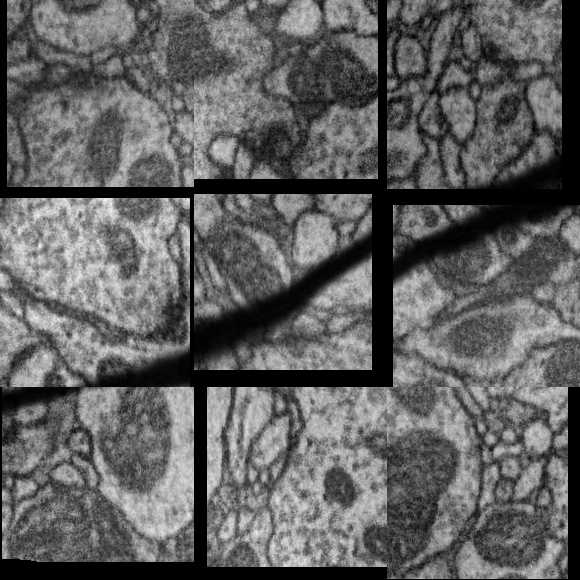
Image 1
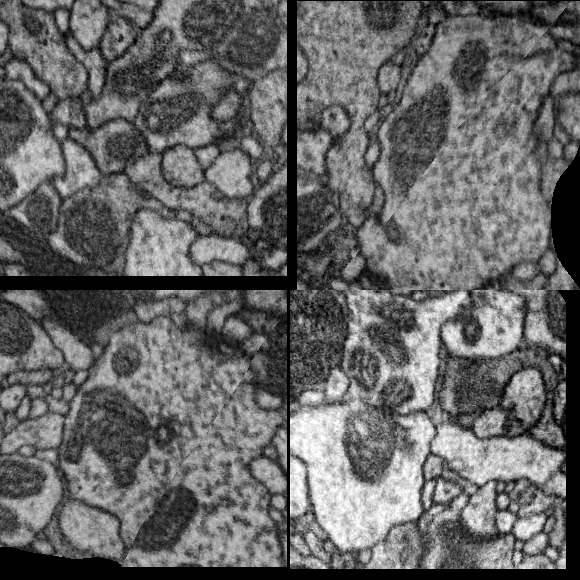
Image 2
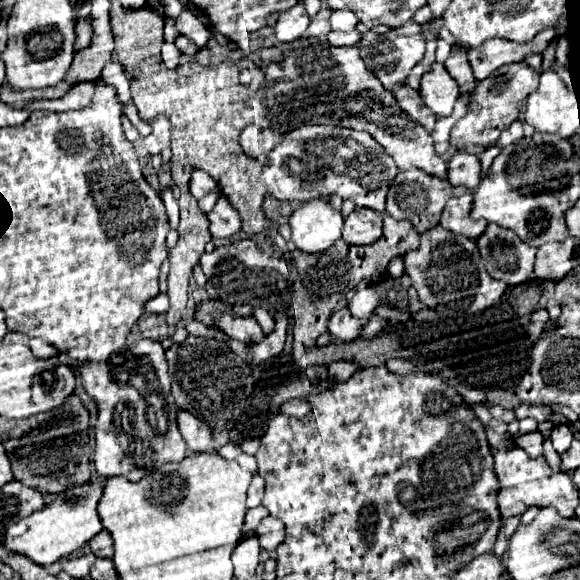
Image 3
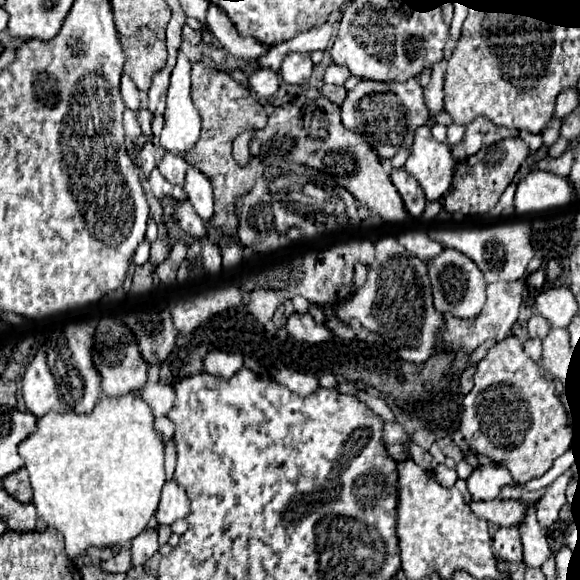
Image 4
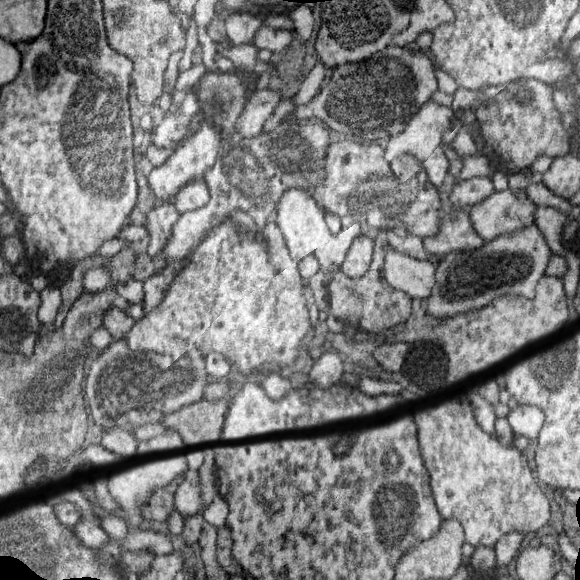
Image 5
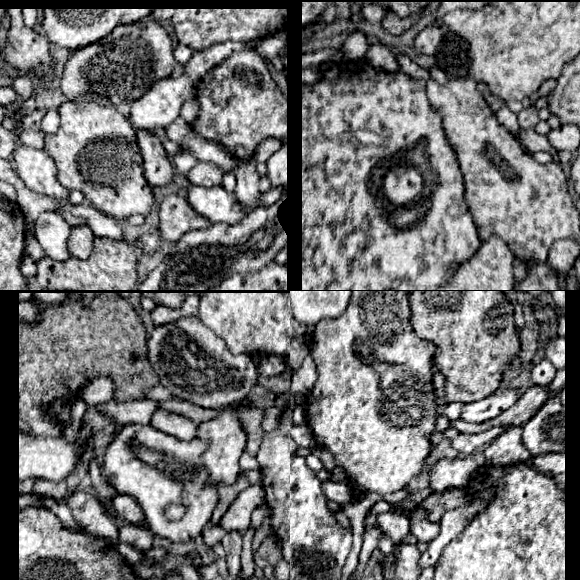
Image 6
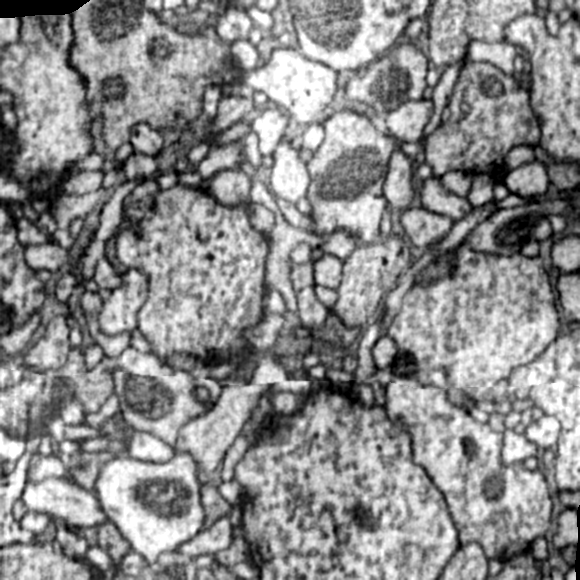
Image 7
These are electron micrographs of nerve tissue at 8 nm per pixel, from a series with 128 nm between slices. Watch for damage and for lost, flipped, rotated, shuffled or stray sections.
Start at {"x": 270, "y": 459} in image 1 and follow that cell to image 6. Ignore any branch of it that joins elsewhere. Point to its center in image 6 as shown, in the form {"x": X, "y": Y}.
{"x": 238, "y": 518}

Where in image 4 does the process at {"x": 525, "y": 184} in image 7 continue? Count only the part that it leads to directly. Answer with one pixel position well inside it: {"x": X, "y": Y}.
{"x": 540, "y": 198}

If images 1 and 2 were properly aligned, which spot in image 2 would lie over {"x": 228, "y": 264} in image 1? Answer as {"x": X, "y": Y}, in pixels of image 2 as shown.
{"x": 320, "y": 226}

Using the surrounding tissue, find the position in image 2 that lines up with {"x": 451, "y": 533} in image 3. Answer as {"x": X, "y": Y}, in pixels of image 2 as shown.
{"x": 109, "y": 470}

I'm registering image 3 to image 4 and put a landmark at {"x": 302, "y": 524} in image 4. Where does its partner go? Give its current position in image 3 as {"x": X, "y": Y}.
{"x": 390, "y": 500}

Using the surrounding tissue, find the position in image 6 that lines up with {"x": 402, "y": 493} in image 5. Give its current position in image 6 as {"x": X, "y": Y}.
{"x": 444, "y": 218}

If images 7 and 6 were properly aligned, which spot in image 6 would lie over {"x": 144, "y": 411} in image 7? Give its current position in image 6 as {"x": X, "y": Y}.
{"x": 185, "y": 382}

